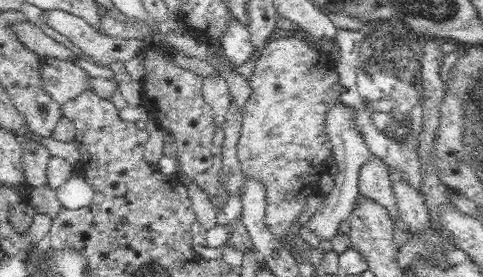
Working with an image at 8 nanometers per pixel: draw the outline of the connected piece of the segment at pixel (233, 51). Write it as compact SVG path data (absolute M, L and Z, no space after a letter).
M234 19L228 23L228 29L222 35L221 45L227 60L234 66L244 65L254 55L254 46L248 26Z

